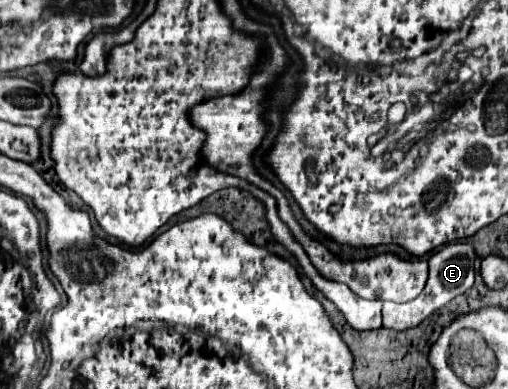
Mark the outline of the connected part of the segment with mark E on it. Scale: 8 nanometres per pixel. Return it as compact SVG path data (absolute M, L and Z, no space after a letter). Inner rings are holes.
M446 244L440 248L436 254L430 256L430 276L426 282L426 288L422 294L406 304L396 304L396 302L384 302L382 308L382 318L384 318L384 328L392 330L408 330L418 324L422 324L428 316L432 316L436 310L452 302L456 296L462 296L466 290L472 288L474 284L474 248L468 244Z

